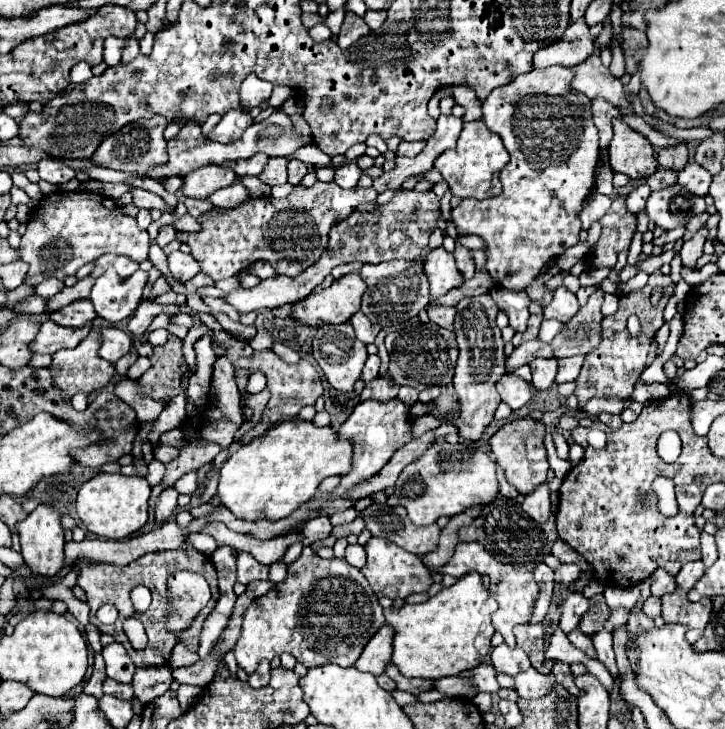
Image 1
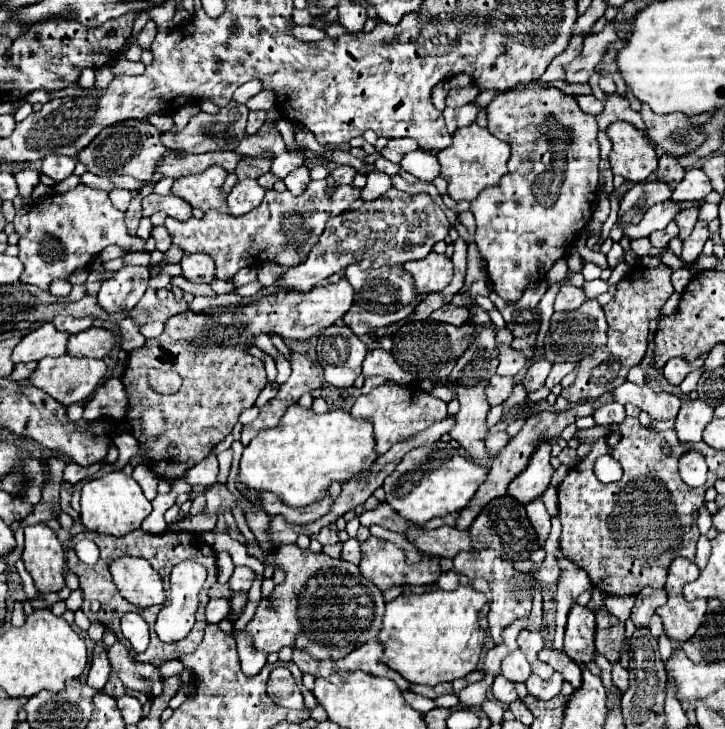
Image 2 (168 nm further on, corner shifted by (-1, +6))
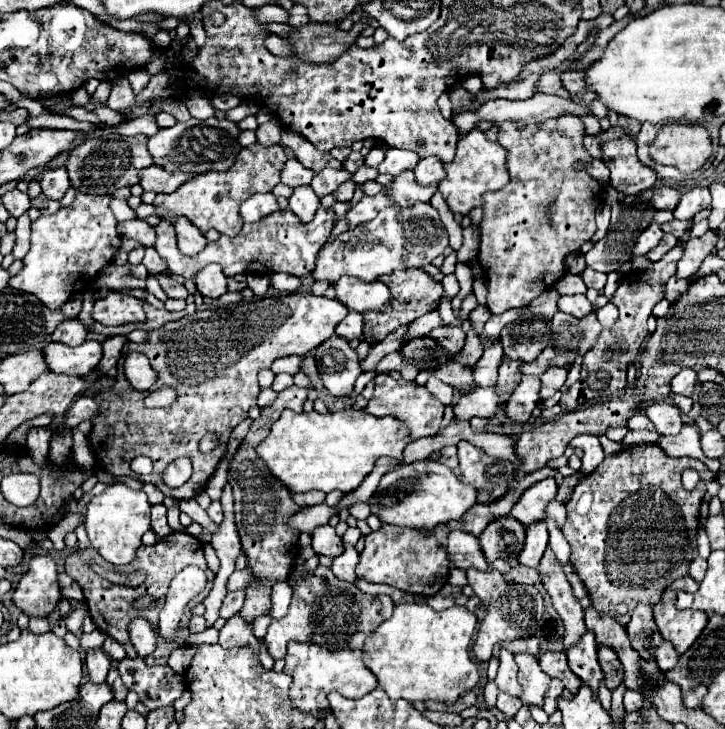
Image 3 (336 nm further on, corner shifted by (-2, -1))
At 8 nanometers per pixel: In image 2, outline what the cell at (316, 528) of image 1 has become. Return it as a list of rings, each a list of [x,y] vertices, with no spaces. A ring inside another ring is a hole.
[[[330,523],[330,525],[326,525],[320,533],[318,533],[318,537],[316,537],[322,545],[332,545],[332,543],[336,543],[338,541],[338,535],[336,535],[336,525],[334,523]]]

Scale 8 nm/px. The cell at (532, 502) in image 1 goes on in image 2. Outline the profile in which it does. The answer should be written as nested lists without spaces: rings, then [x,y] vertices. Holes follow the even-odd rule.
[[[540,497],[530,501],[526,505],[526,513],[528,513],[528,519],[530,519],[530,523],[534,525],[534,529],[538,533],[538,539],[544,541],[548,537],[548,533],[550,533],[550,515],[548,515],[548,511],[544,507],[544,501]]]

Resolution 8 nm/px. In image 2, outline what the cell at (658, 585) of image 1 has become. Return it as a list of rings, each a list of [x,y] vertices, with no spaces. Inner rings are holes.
[[[644,587],[638,595],[636,595],[636,605],[632,609],[632,621],[636,627],[644,625],[648,627],[652,613],[656,611],[656,607],[666,603],[666,591],[664,589],[656,589],[656,587]]]

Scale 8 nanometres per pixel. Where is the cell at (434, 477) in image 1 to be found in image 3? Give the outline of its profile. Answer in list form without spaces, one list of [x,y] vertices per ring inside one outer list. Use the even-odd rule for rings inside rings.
[[[427,458],[387,472],[375,490],[375,496],[371,496],[367,504],[371,506],[371,514],[375,514],[383,524],[431,530],[437,524],[459,520],[475,504],[475,498],[475,488],[465,486],[447,466]]]

